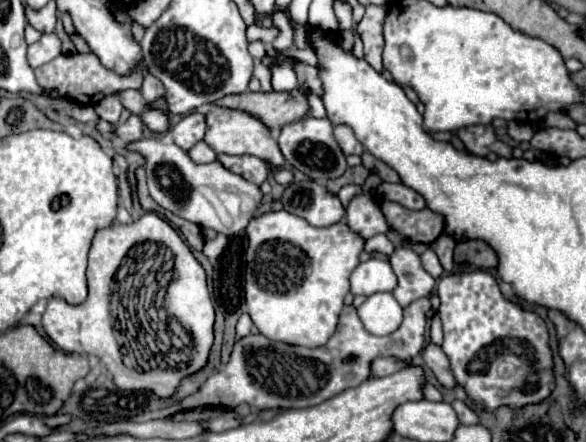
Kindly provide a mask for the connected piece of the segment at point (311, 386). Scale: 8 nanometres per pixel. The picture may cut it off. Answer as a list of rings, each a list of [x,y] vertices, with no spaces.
[[[420,298],[404,308],[402,326],[388,336],[374,336],[364,330],[356,308],[344,306],[340,314],[340,322],[332,338],[326,346],[306,348],[292,346],[286,342],[274,342],[264,338],[264,334],[248,334],[236,340],[230,360],[216,370],[194,394],[184,398],[182,402],[174,402],[156,412],[148,412],[146,418],[168,418],[176,412],[186,412],[198,406],[212,408],[236,408],[240,404],[248,404],[256,410],[272,410],[272,408],[310,408],[316,406],[346,388],[358,386],[360,382],[370,378],[370,362],[382,356],[398,356],[402,360],[412,360],[424,348],[424,328],[426,328],[426,312],[430,310],[430,300]]]

